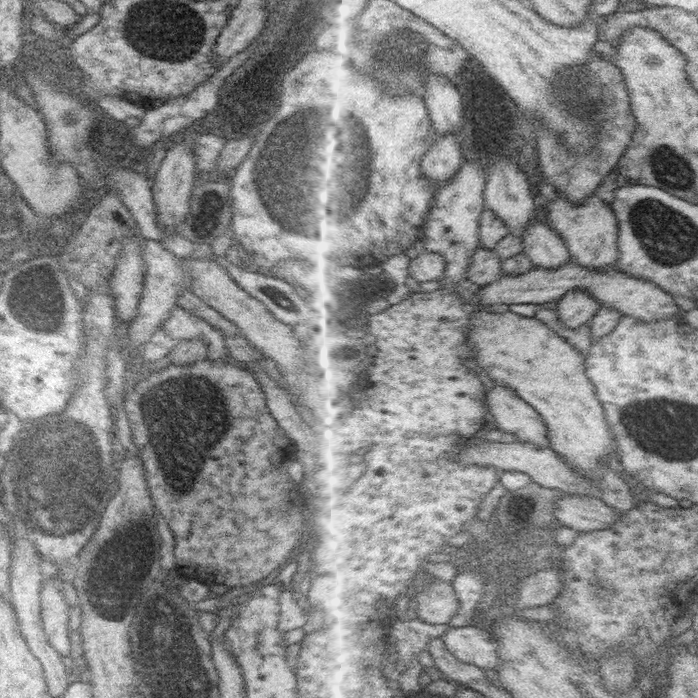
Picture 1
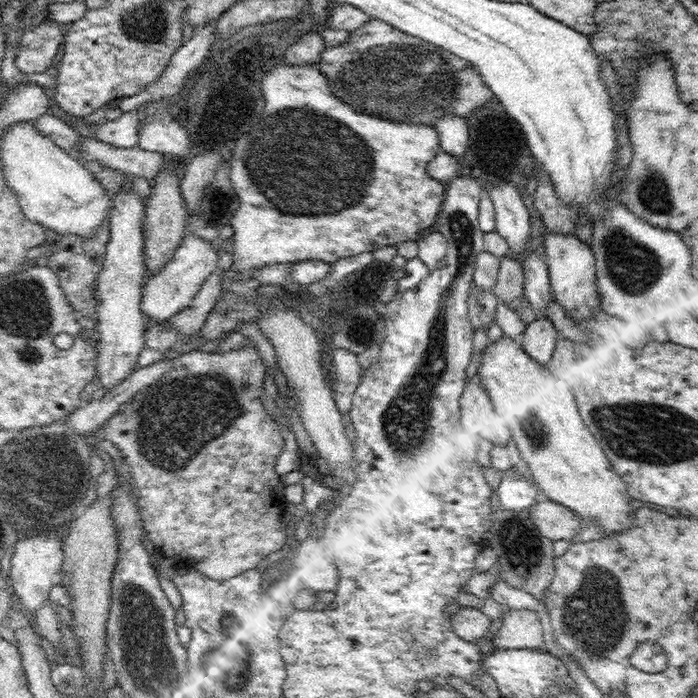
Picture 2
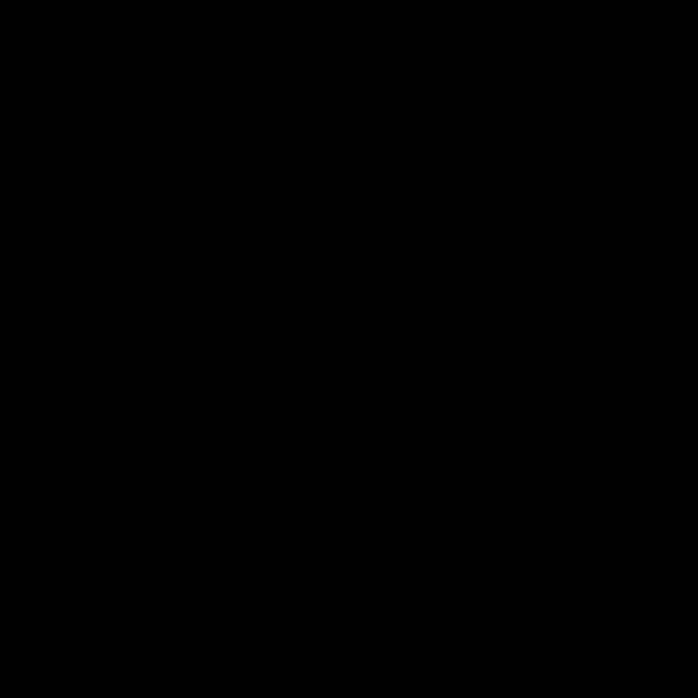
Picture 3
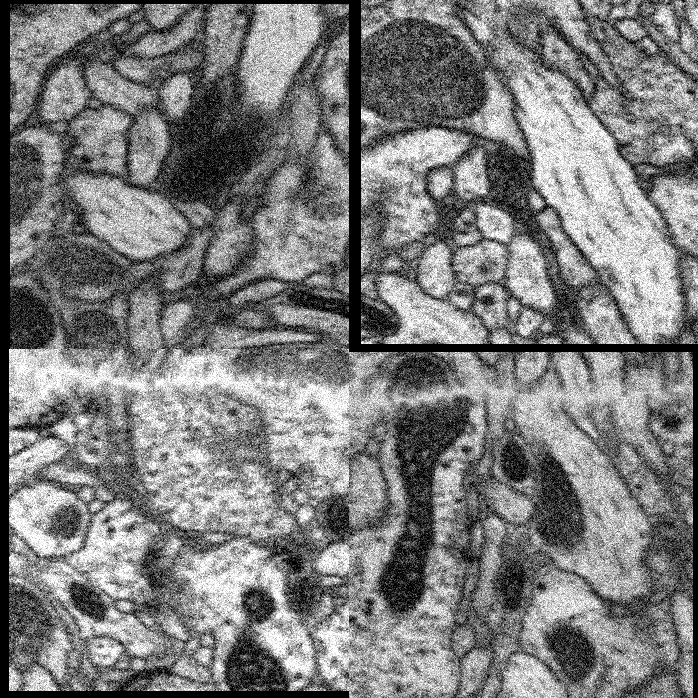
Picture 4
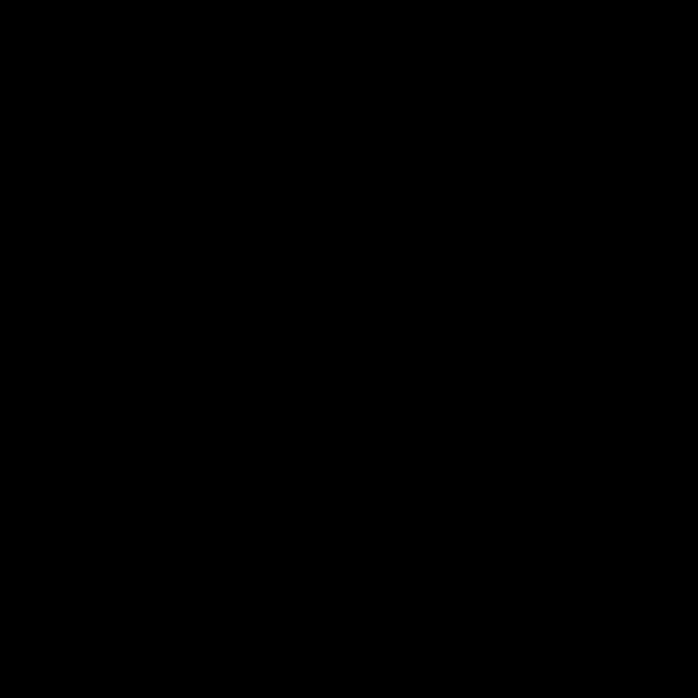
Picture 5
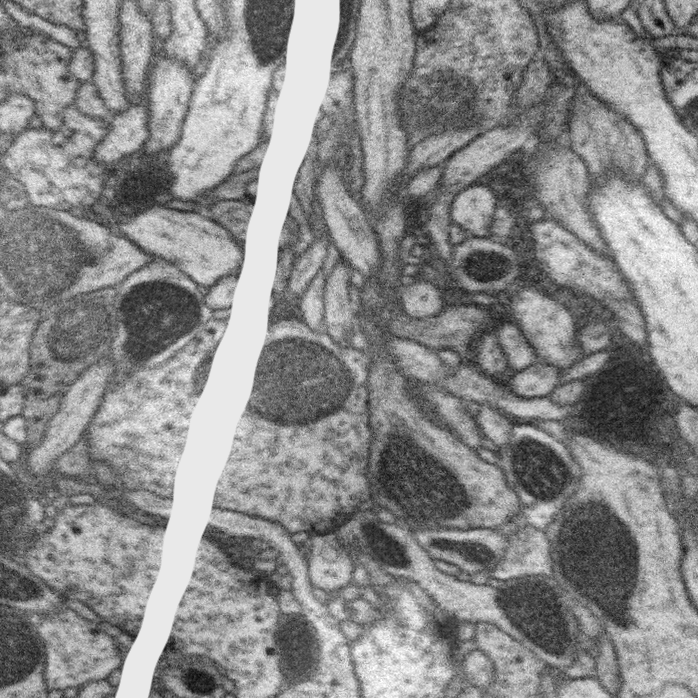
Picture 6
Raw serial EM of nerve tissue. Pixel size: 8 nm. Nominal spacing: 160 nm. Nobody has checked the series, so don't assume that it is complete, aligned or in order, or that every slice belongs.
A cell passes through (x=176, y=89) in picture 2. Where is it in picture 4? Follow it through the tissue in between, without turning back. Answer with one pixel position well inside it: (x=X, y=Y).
(x=176, y=94)

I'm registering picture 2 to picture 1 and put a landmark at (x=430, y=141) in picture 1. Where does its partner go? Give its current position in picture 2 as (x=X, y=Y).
(x=437, y=143)

